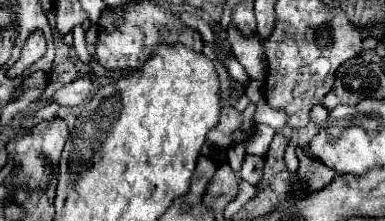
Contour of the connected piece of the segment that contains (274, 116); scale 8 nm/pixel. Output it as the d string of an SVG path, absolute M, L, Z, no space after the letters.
M259 108L255 112L255 124L267 124L267 126L279 130L287 124L287 112L277 110L277 108Z

